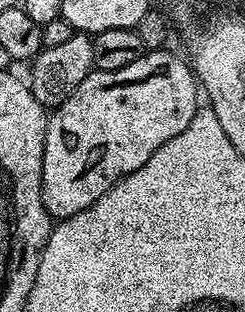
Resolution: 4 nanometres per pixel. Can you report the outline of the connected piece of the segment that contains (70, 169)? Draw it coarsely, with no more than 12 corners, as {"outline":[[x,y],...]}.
{"outline":[[144,52],[54,106],[51,218],[85,211],[189,127],[190,64]]}

